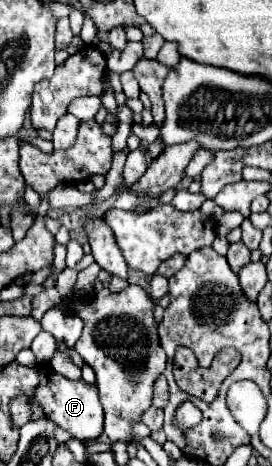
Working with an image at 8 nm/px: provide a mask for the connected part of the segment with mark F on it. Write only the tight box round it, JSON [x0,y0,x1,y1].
[33,368,103,442]

